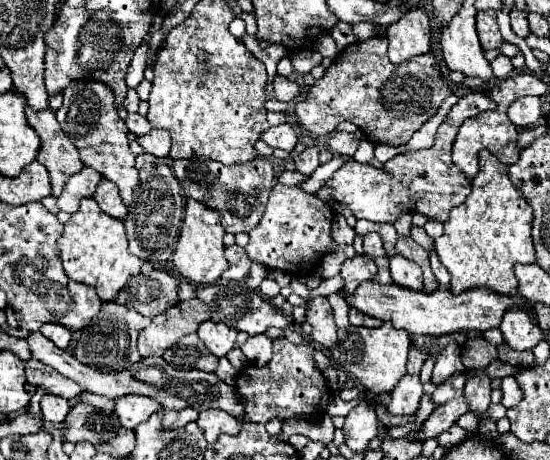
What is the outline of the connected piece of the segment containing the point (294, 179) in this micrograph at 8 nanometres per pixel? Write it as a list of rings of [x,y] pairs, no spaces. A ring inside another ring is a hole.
[[[282,171],[278,175],[278,183],[284,183],[284,185],[300,185],[304,179],[306,179],[306,175],[302,175],[298,171]]]

